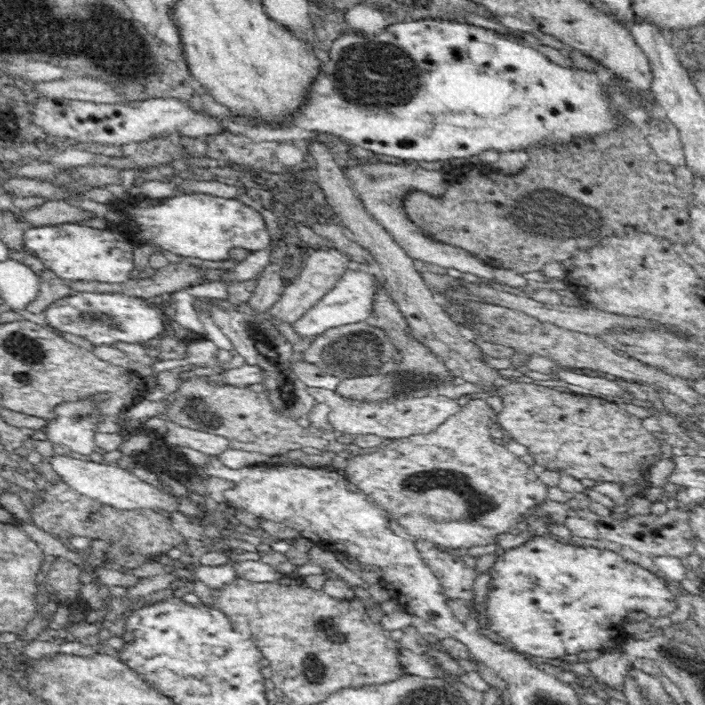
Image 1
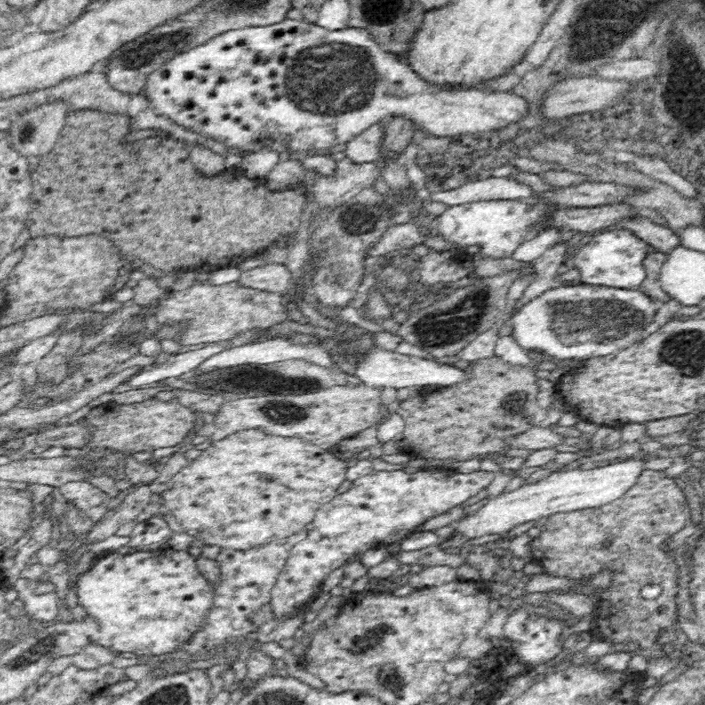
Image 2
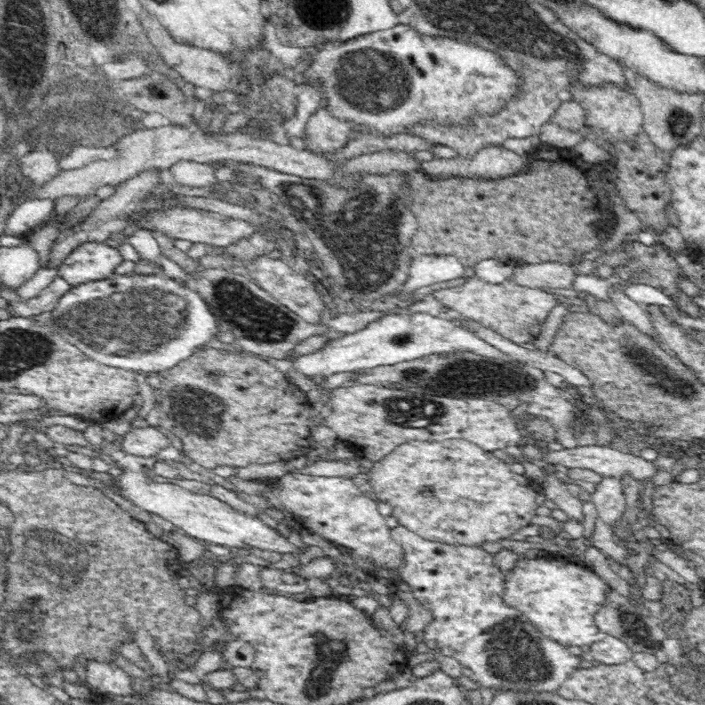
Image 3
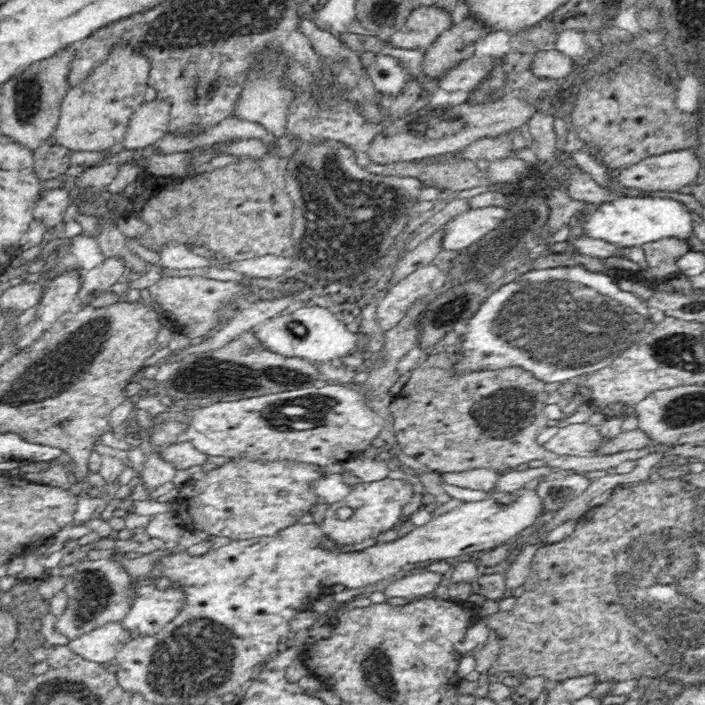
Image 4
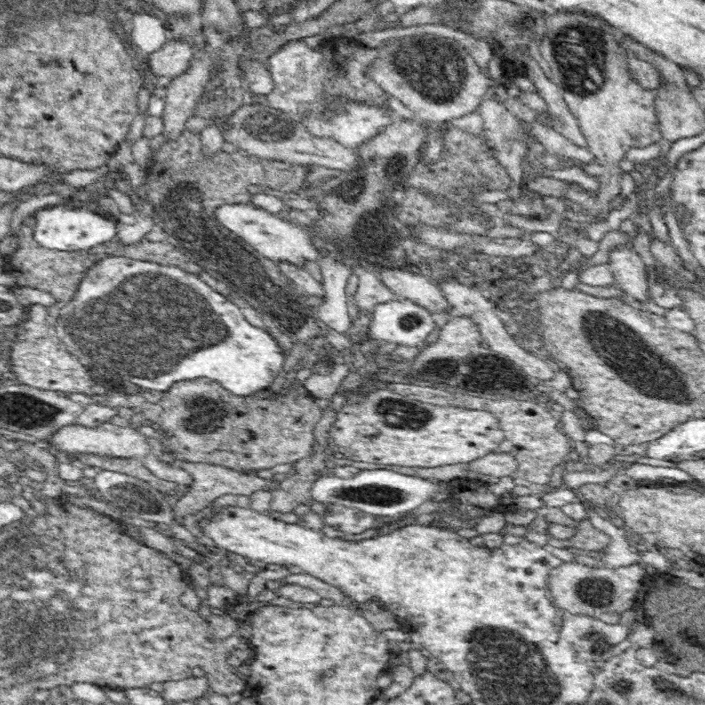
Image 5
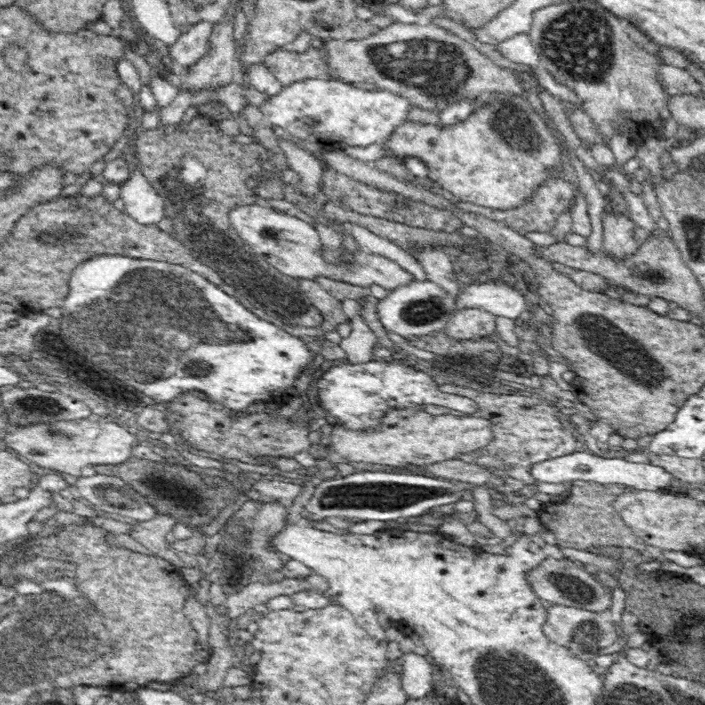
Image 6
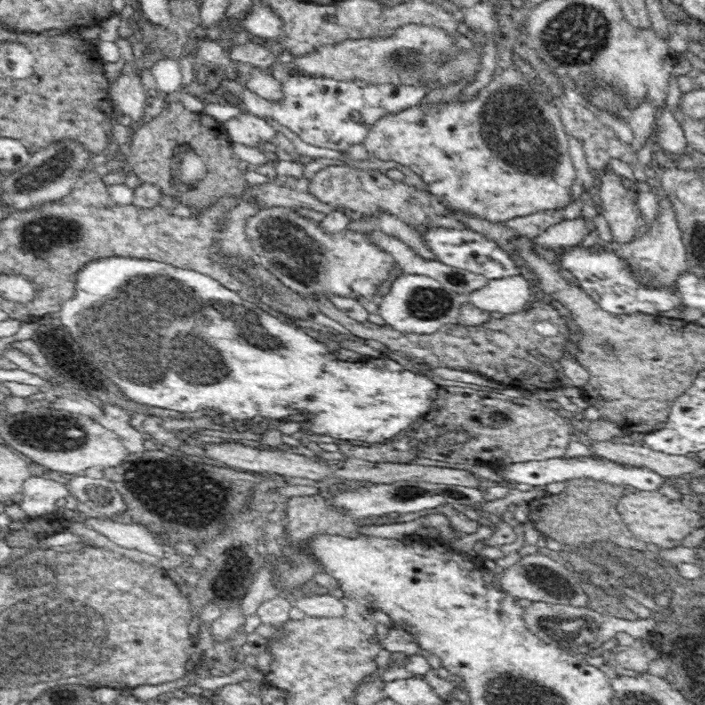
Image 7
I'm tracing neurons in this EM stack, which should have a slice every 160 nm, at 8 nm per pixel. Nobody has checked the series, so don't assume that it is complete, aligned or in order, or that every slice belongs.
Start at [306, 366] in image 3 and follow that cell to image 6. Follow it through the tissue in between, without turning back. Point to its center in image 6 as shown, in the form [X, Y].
[420, 309]

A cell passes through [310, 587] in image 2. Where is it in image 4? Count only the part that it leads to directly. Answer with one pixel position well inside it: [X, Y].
[376, 506]

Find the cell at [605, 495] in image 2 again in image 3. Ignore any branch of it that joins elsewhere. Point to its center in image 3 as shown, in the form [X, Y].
[202, 517]

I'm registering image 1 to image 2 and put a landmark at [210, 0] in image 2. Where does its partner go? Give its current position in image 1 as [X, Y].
[494, 0]

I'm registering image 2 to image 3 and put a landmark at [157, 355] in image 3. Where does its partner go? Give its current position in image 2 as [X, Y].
[547, 355]

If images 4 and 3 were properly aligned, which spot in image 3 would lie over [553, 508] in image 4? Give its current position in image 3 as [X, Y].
[151, 508]

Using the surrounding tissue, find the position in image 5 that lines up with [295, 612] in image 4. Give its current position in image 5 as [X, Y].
[409, 612]

